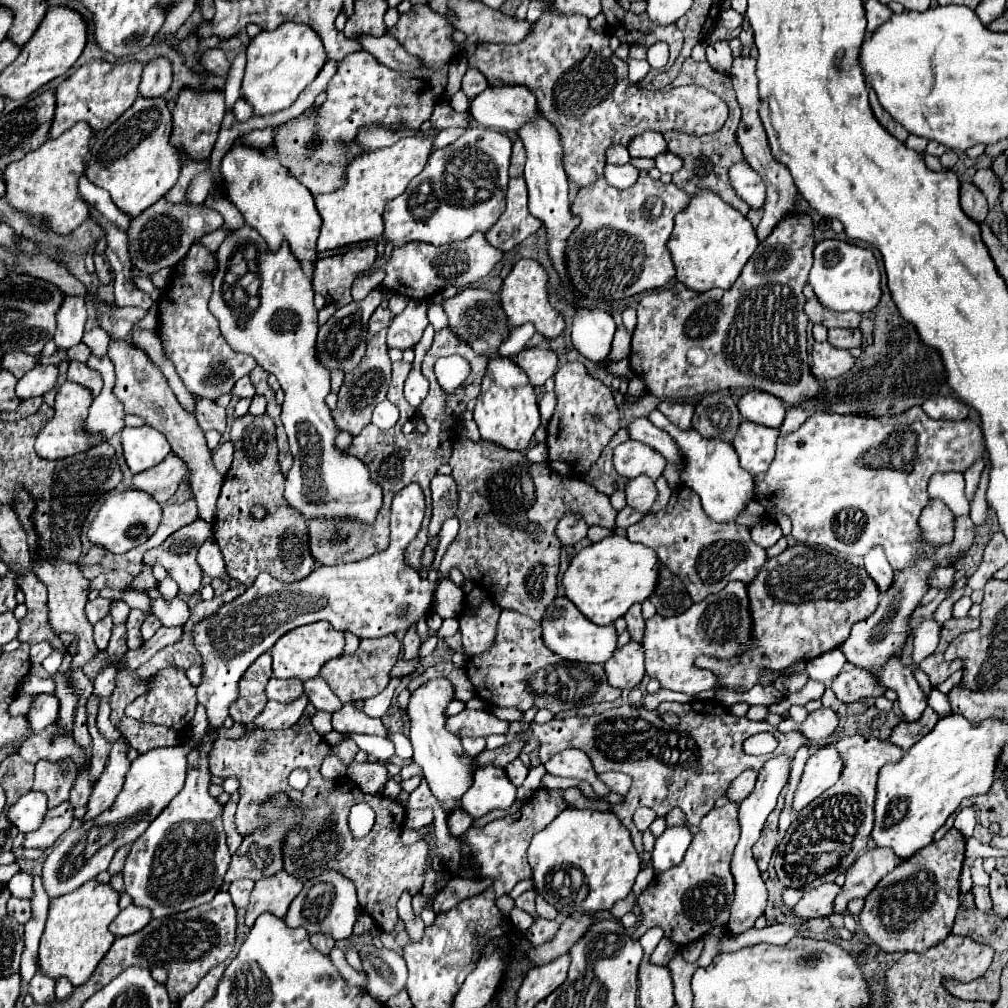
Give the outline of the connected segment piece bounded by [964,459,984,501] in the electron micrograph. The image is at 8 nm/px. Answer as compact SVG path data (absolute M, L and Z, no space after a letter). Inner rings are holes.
M976 459L964 473L964 479L966 479L966 497L972 501L974 493L976 493L976 487L978 487L978 481L980 481L980 473L984 469L984 461L982 459Z

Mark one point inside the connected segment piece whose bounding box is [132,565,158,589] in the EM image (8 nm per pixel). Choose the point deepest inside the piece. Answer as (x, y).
(145, 580)

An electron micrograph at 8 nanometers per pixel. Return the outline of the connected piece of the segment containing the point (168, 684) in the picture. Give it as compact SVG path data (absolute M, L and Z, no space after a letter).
M168 667L150 679L150 693L146 697L138 697L126 707L126 717L138 719L150 725L174 725L176 729L184 729L190 725L196 709L196 687L186 679L184 669Z

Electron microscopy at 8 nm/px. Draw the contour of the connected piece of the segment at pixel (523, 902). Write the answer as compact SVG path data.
M534 889L524 891L524 893L514 901L514 905L516 905L518 909L528 911L532 917L536 917L536 909L534 909Z

